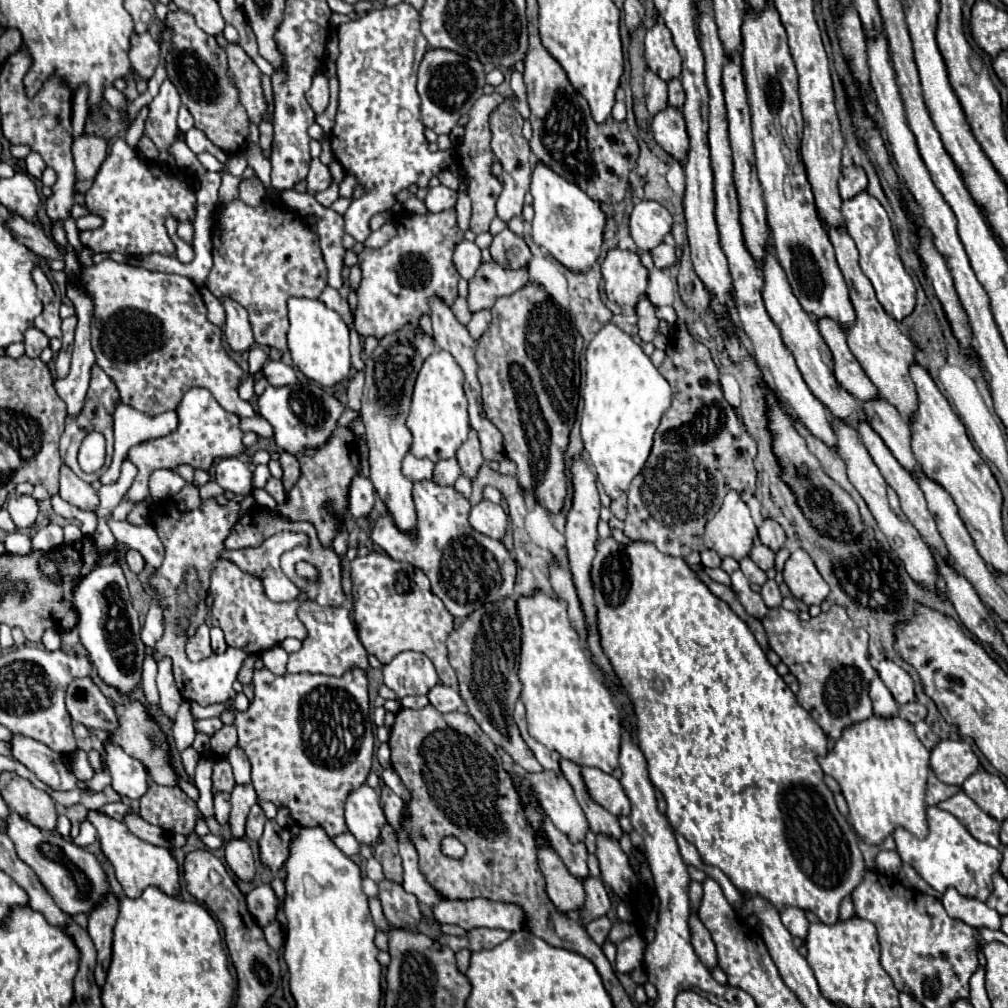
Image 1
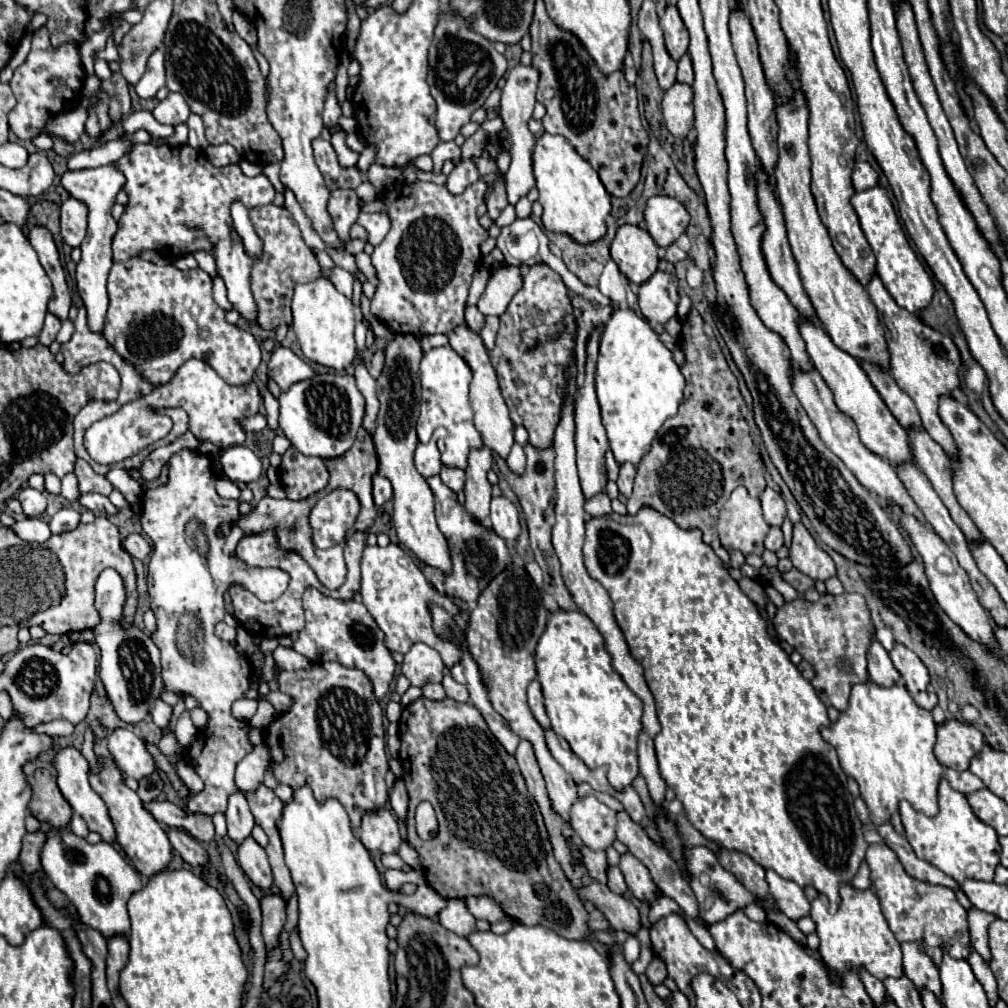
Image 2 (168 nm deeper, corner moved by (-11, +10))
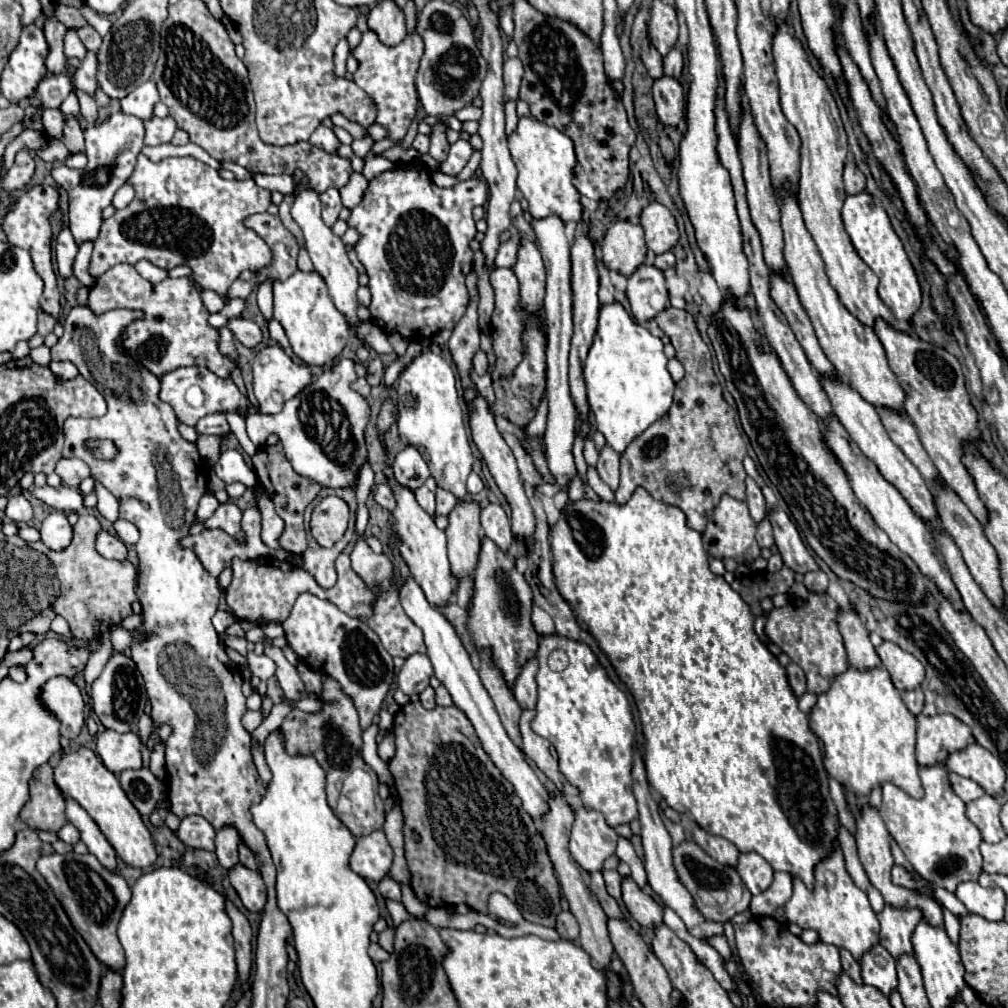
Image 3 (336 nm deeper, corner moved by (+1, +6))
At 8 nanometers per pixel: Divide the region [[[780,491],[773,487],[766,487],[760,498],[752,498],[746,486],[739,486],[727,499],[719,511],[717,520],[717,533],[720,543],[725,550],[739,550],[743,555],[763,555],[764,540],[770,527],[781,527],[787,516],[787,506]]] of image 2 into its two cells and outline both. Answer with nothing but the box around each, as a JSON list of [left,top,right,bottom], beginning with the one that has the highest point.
[[717,486,769,557],[760,487,787,527]]

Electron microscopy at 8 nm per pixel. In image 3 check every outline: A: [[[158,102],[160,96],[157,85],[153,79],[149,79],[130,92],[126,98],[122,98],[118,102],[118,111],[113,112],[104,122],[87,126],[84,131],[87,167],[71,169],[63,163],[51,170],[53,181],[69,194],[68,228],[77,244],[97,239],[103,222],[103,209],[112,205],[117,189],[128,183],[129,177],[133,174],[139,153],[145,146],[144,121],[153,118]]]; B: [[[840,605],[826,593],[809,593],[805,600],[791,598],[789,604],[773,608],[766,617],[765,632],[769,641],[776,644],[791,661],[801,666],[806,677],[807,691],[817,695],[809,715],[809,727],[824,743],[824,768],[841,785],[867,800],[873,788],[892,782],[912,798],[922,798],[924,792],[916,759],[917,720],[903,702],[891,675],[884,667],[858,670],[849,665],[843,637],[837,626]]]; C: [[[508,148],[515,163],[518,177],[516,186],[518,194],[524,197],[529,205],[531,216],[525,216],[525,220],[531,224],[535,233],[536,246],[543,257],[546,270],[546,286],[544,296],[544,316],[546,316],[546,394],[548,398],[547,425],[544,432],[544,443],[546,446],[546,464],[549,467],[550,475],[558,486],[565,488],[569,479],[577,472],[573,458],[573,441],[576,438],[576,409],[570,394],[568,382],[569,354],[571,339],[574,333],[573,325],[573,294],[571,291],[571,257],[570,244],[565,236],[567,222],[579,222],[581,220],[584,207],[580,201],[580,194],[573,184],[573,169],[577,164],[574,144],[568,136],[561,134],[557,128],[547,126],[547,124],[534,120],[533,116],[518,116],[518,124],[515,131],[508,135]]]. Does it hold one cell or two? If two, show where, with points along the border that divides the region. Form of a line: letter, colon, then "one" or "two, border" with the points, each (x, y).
A: two, border (119, 109), (135, 115), (143, 121)
B: two, border (849, 667), (835, 675), (830, 681), (828, 688), (817, 695)
C: two, border (531, 216), (540, 218), (553, 214), (558, 215), (566, 222)

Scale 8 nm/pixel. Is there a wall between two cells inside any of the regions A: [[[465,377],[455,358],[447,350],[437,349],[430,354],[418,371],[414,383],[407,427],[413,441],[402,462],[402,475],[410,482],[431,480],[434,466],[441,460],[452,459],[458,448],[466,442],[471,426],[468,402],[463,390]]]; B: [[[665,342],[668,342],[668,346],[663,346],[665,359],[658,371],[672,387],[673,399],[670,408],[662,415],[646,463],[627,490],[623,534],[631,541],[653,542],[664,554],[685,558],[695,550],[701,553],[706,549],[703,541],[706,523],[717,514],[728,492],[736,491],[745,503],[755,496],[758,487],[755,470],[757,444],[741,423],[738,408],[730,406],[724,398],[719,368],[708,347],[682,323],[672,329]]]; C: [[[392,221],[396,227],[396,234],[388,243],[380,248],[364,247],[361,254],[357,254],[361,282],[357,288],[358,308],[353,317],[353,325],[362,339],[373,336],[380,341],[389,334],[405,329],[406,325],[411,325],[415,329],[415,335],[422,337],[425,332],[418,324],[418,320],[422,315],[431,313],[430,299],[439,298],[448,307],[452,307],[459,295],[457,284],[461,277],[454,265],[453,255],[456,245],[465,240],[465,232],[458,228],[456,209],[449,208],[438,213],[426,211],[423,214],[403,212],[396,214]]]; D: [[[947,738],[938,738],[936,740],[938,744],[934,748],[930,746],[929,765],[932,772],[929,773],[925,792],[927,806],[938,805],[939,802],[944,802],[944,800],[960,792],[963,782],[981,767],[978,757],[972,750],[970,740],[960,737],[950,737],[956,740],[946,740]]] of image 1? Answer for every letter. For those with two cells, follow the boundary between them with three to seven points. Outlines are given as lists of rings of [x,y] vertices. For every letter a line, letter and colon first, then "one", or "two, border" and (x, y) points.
A: two, border (409, 453), (411, 452), (417, 457), (427, 457), (434, 464)
B: one
C: one
D: two, border (932, 771), (941, 781), (960, 787)

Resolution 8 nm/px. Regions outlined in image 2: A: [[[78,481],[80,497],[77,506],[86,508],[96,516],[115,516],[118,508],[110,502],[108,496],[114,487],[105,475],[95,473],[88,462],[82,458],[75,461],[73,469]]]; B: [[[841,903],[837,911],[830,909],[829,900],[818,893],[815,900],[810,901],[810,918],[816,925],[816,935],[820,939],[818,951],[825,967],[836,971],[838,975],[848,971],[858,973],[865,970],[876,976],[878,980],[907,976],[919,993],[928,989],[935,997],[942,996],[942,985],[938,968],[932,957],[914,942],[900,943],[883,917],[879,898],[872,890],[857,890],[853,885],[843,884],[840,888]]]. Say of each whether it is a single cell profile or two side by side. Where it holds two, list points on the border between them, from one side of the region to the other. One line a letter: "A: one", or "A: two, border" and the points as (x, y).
A: two, border (80, 495), (85, 492), (95, 492), (107, 497)
B: two, border (900, 943), (901, 967), (904, 974)

